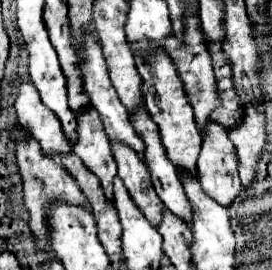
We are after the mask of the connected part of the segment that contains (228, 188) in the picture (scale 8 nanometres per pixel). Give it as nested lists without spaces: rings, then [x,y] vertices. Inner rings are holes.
[[[208,121],[202,131],[202,151],[196,169],[202,189],[222,205],[230,205],[242,189],[232,141],[228,141],[226,129],[216,121]]]

